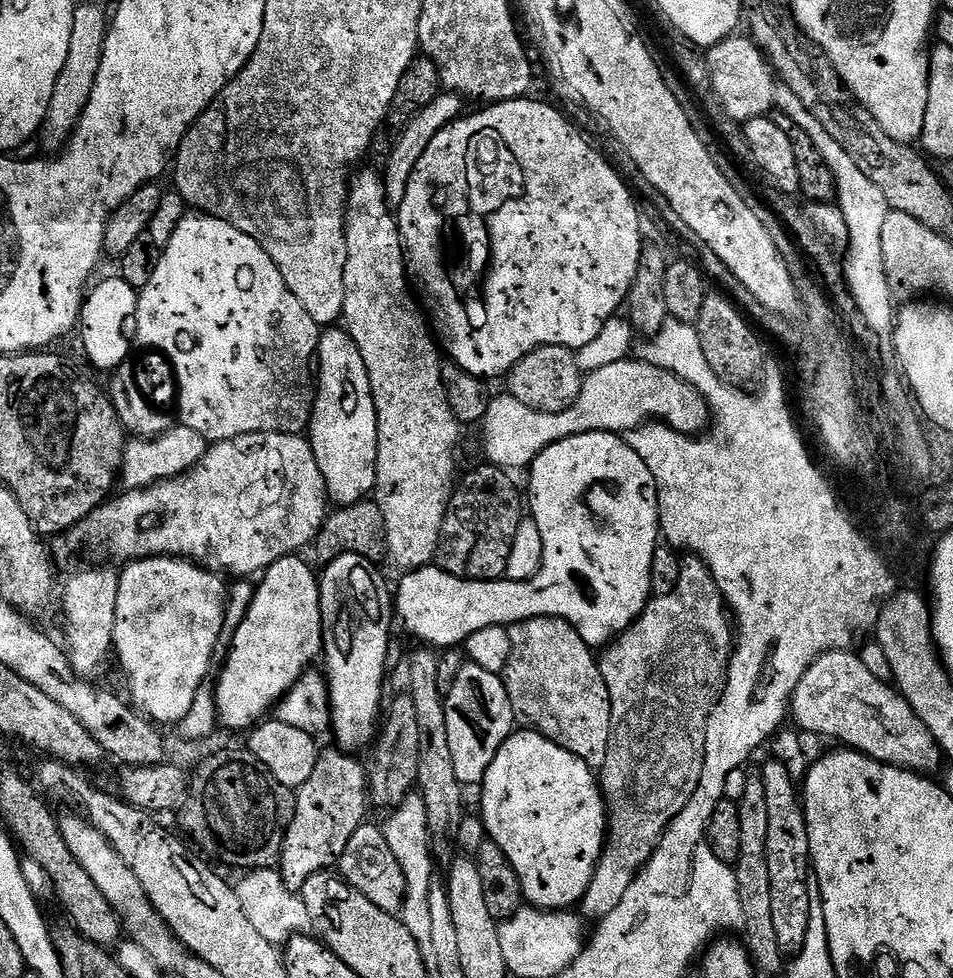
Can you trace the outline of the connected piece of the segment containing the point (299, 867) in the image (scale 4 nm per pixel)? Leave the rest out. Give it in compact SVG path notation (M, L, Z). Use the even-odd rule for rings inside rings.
M335 750L336 752L321 751L316 759L314 771L310 778L296 792L296 809L294 818L286 830L284 839L284 849L280 855L278 871L284 884L291 892L299 893L306 880L319 872L329 871L339 860L346 850L346 842L350 842L354 830L365 823L366 816L364 811L370 808L370 776L364 768L355 760L355 755L349 754L344 750Z

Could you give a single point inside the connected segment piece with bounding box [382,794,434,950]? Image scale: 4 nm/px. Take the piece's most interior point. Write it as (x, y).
(406, 831)

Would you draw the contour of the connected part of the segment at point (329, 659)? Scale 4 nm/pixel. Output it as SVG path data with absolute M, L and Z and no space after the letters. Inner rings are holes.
M346 554L342 558L332 560L328 564L323 565L322 571L319 573L320 582L320 623L324 629L324 647L322 649L322 661L324 660L323 671L326 673L328 681L328 700L332 703L332 722L330 725L331 735L336 735L336 740L341 749L356 750L352 748L364 748L373 743L374 737L378 732L378 717L382 712L382 704L380 708L380 699L384 696L384 667L388 664L388 639L392 636L392 620L394 624L394 596L390 591L390 584L384 581L384 576L379 572L377 565L371 560L362 558L358 554Z

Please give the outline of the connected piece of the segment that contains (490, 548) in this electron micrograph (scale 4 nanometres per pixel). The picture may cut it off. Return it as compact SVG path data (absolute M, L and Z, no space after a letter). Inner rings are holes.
M483 466L468 472L455 485L452 500L442 522L442 530L438 538L438 550L435 563L444 572L454 574L460 580L499 580L504 576L506 562L510 562L510 546L514 546L514 534L522 519L522 492L516 489L509 473L503 468Z

